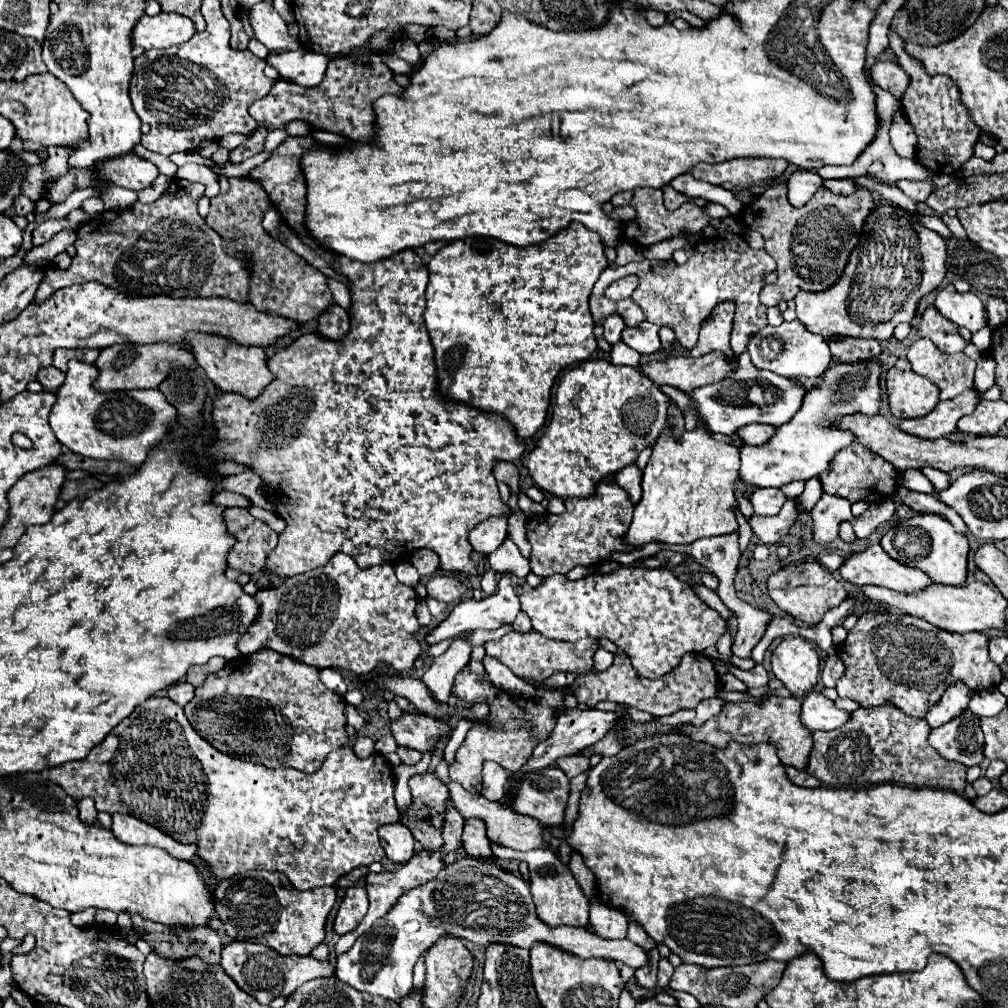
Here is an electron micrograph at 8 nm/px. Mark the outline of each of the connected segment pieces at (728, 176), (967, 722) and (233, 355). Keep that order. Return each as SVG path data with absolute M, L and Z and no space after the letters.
M736 158L722 164L698 164L690 172L696 180L704 180L716 186L730 182L734 188L744 188L748 184L778 178L784 174L786 168L788 168L786 160Z
M962 714L930 732L930 744L948 760L978 766L984 760L984 734L978 716Z
M198 336L198 340L194 340L194 358L222 392L234 392L248 400L258 398L274 380L266 364L266 352L262 348L242 348L240 344L230 344L230 340L222 340L220 336Z

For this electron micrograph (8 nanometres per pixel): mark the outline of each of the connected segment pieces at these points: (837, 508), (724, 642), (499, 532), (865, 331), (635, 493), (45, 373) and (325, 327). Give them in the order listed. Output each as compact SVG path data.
M822 494L810 514L814 518L814 540L820 546L838 538L838 524L842 520L854 518L850 512L850 502L832 494Z
M727 631L718 641L716 648L719 653L720 661L727 663L730 656L732 655L732 643L733 637L731 636L730 632Z
M490 516L488 520L482 520L478 526L474 526L468 534L468 542L472 544L472 548L480 554L490 554L494 552L508 536L506 530L508 522L506 518L498 518L498 516Z
M878 204L876 210L868 216L866 228L860 236L858 246L854 248L850 262L840 276L838 284L826 292L800 292L794 302L796 302L796 318L804 324L806 330L822 336L824 340L828 338L844 338L844 336L854 336L854 338L874 338L874 340L886 340L892 336L894 328L902 322L912 322L916 316L916 304L918 300L938 288L946 276L946 242L942 236L936 232L920 226L914 216L908 212L900 212L890 204Z
M632 464L632 466L624 468L622 472L614 474L614 482L628 492L628 496L630 496L630 500L632 500L634 504L640 500L640 494L642 494L642 490L640 490L640 480L642 480L642 470L640 470L636 464Z
M48 366L48 368L40 368L38 370L38 378L36 378L44 390L50 390L50 392L56 392L60 386L62 386L62 380L64 380L64 372L56 370L54 366Z
M332 306L322 318L318 318L320 334L328 340L342 340L350 330L350 318L344 308Z

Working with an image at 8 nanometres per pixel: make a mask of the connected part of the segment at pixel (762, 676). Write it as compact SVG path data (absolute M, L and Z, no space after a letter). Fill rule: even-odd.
M762 664L754 666L754 668L748 670L748 672L738 670L738 667L730 666L729 672L734 674L738 680L742 680L748 688L760 688L760 686L766 686L766 684L768 684L768 672L764 670Z

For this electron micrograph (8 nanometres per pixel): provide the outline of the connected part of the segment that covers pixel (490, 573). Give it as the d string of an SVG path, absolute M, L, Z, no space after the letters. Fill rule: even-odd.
M488 568L488 570L484 572L480 584L482 584L482 590L484 590L486 594L494 594L494 592L496 592L496 570Z

